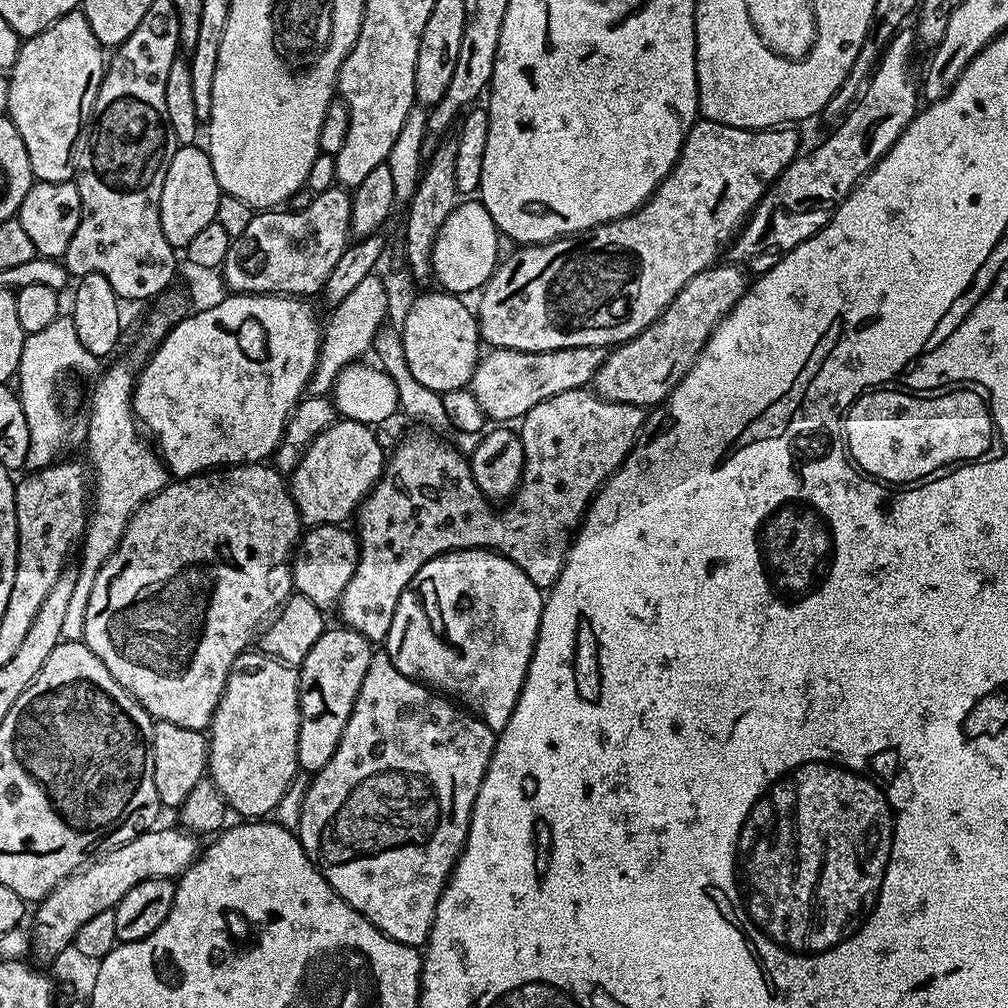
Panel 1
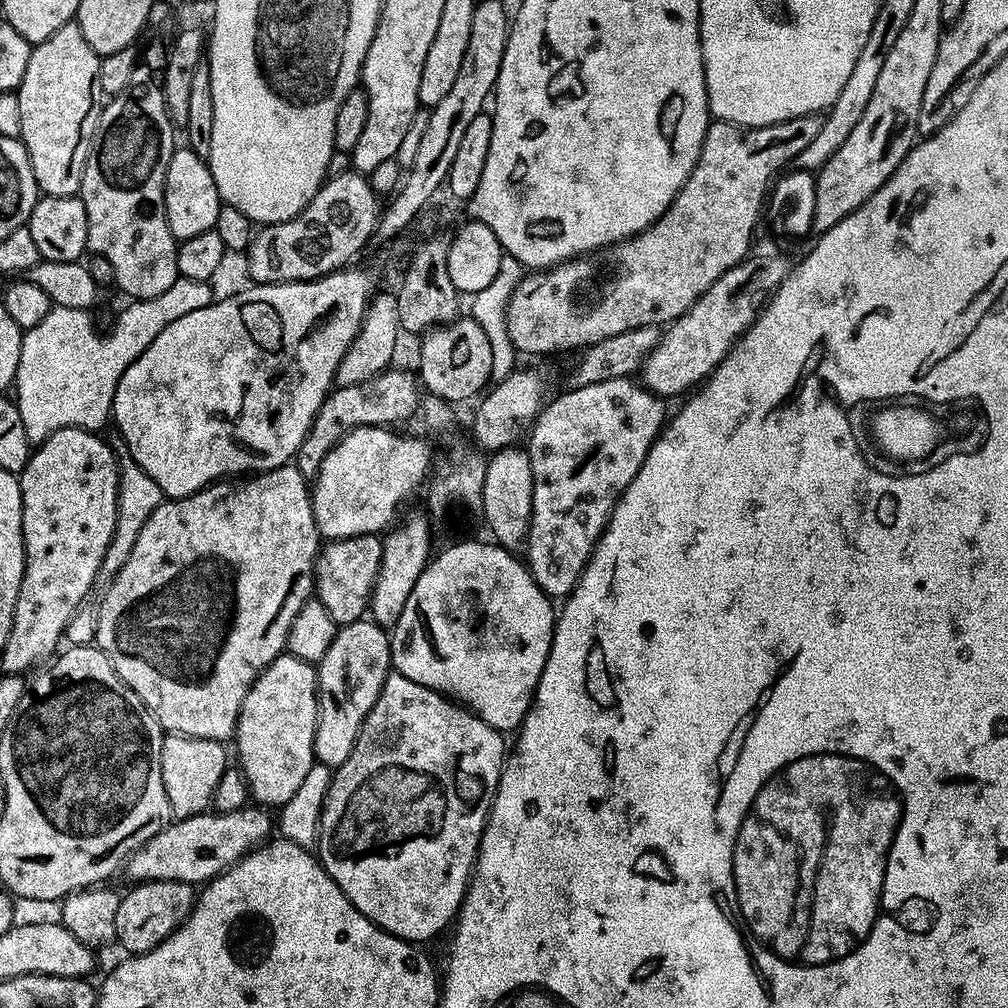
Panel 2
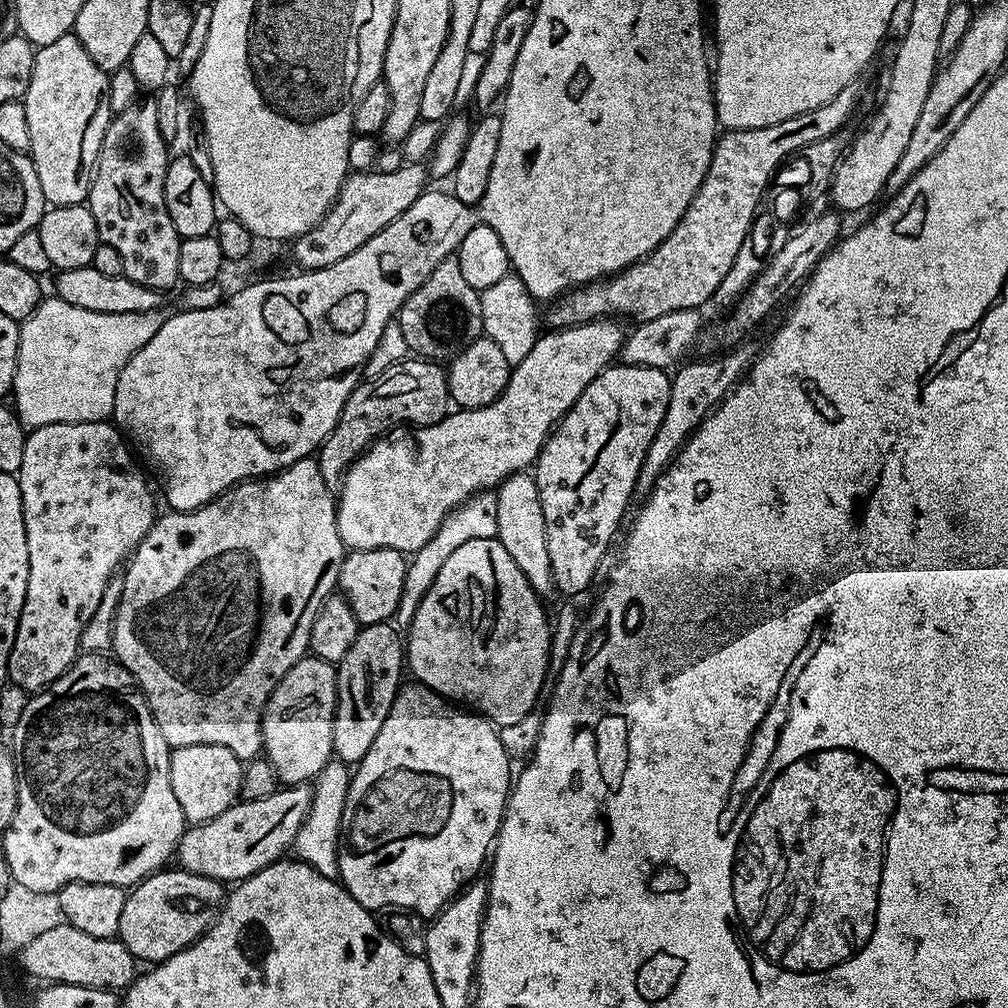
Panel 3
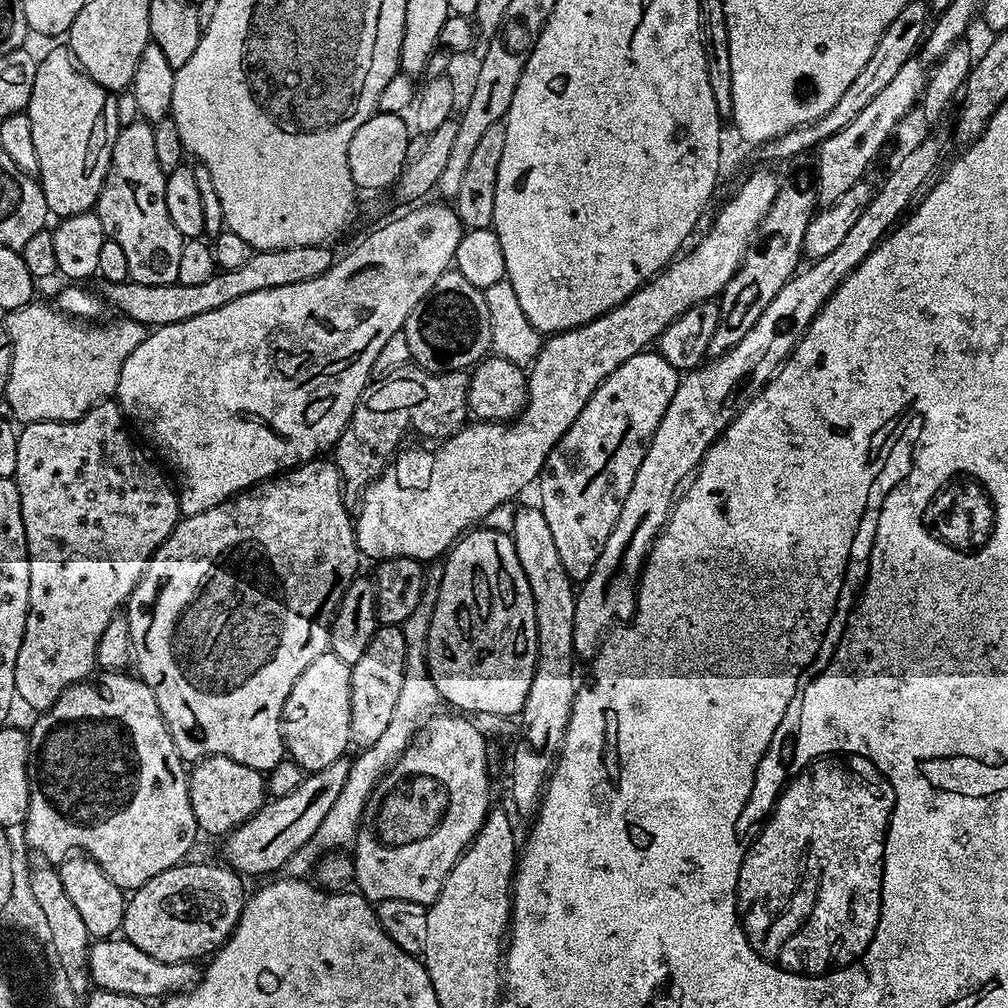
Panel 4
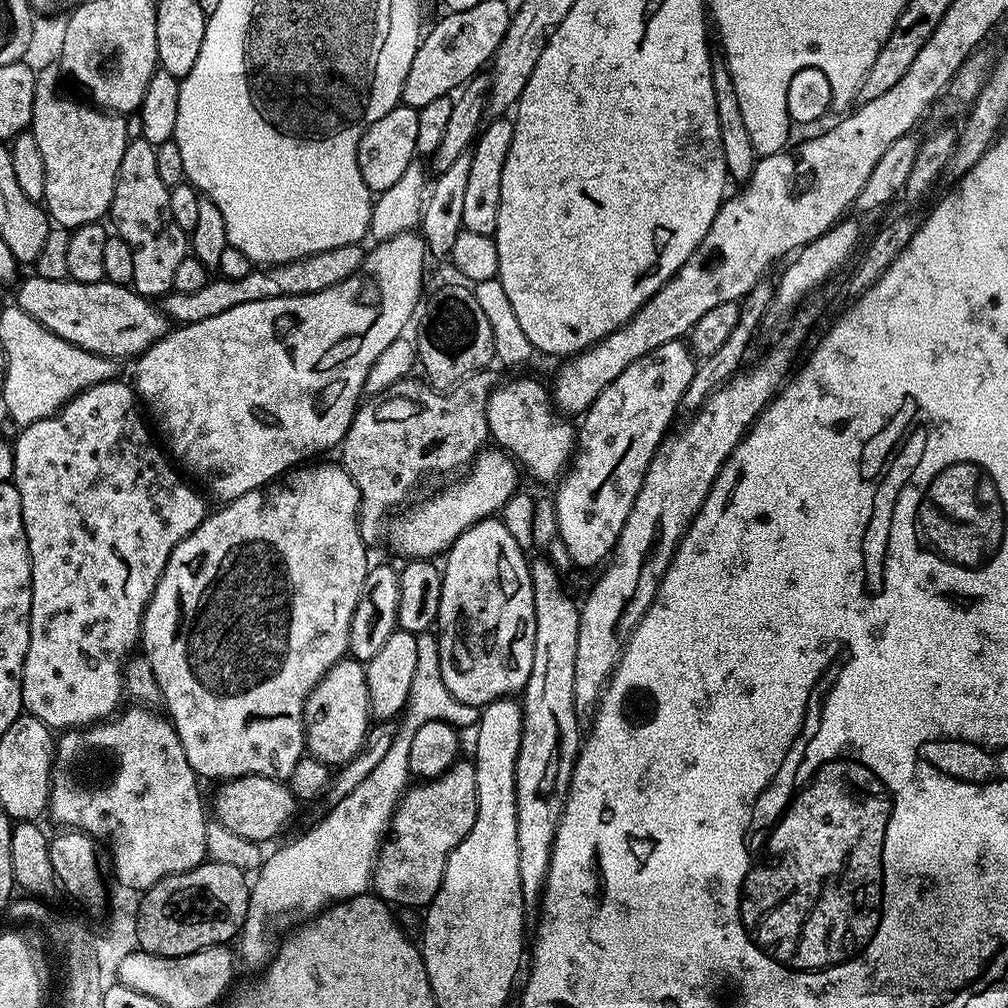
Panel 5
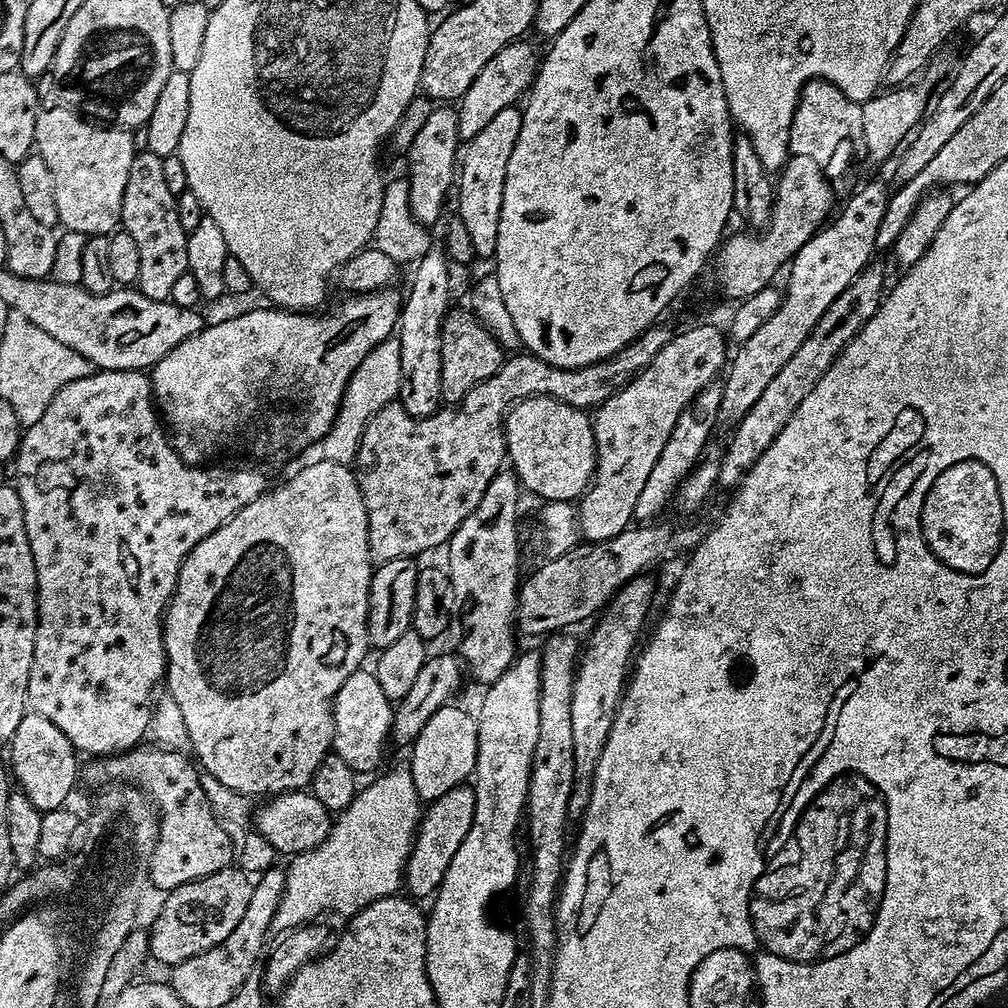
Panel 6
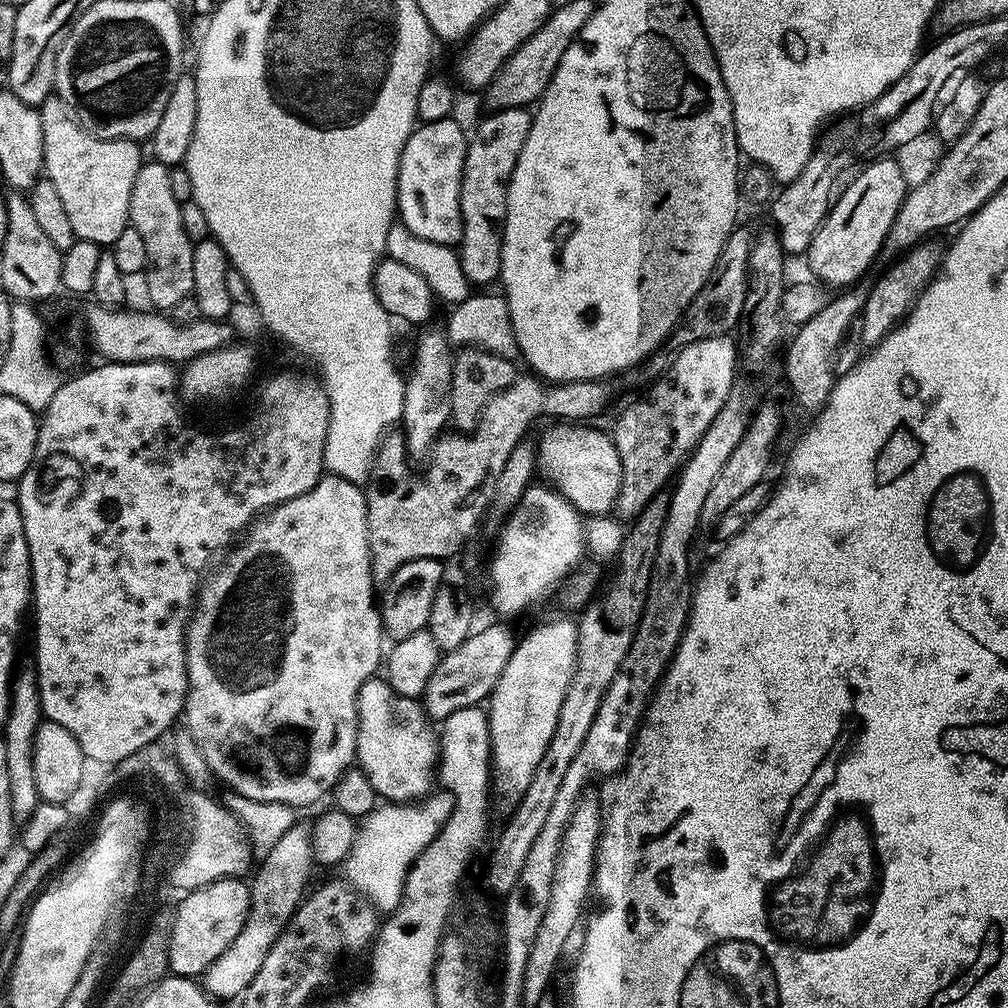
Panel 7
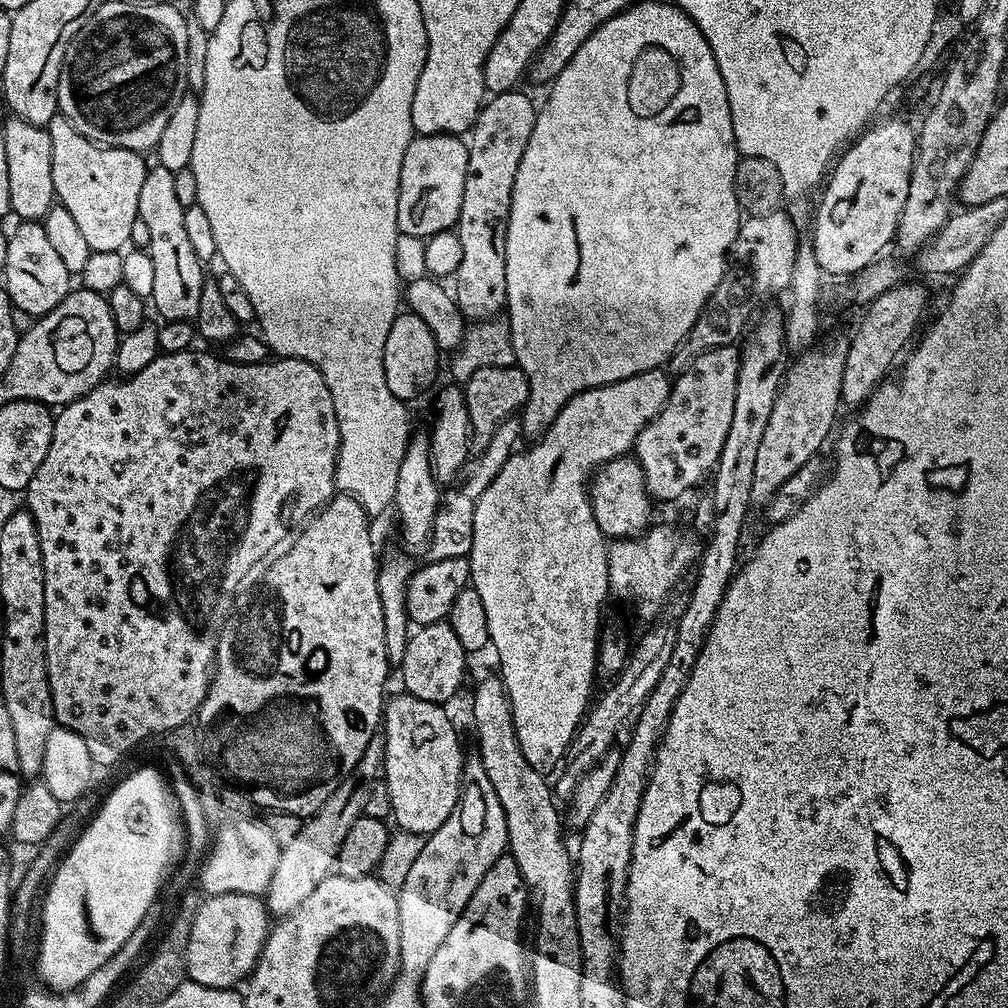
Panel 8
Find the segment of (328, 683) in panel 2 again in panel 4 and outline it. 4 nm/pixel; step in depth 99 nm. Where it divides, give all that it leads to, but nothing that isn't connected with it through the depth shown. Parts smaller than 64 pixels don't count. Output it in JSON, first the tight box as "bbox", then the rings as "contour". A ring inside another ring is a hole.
{"bbox":[350,627,406,749],"contour":[[[377,627],[366,654],[351,664],[350,674],[350,730],[351,743],[361,749],[378,742],[381,734],[388,732],[390,717],[394,714],[394,705],[402,687],[402,666],[406,662],[406,638],[403,627]]]}

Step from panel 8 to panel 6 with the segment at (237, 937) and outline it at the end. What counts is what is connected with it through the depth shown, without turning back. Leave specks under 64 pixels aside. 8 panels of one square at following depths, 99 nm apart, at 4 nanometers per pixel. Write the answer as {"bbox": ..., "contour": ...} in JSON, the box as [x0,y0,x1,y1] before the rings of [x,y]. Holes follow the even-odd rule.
{"bbox":[150,866,253,966],"contour":[[[229,866],[194,882],[186,882],[168,893],[162,912],[150,924],[151,959],[171,966],[218,946],[218,942],[226,939],[230,930],[242,922],[250,906],[252,885],[253,881],[240,869]]]}

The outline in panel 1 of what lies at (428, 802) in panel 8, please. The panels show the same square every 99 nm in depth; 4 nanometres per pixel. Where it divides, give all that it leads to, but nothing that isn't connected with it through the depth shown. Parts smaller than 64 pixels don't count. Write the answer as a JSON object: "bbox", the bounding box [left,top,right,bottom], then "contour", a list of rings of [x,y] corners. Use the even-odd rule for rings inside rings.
{"bbox":[207,650,300,818],"contour":[[[249,650],[234,662],[222,698],[212,715],[208,746],[207,775],[216,785],[224,803],[240,818],[264,818],[276,807],[295,778],[298,762],[300,725],[300,678],[295,667],[283,664],[275,655]]]}

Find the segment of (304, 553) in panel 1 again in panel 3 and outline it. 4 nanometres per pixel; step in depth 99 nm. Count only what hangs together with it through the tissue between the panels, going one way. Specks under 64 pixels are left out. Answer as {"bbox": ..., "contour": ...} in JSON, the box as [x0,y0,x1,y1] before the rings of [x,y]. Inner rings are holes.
{"bbox":[338,548,409,625],"contour":[[[389,548],[349,551],[345,555],[344,564],[340,568],[338,588],[345,602],[350,606],[350,610],[354,610],[357,625],[382,624],[395,617],[402,598],[408,566],[409,561],[405,553]]]}

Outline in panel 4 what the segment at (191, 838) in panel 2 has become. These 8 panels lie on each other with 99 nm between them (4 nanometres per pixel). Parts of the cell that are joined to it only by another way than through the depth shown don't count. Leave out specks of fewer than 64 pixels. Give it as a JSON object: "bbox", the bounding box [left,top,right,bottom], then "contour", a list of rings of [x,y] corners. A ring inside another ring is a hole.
{"bbox":[223,758,352,877],"contour":[[[341,758],[330,762],[330,766],[326,766],[322,770],[305,775],[300,785],[285,797],[269,799],[258,811],[250,818],[246,818],[246,822],[239,824],[233,832],[223,837],[224,844],[223,863],[232,871],[240,873],[241,877],[248,876],[264,876],[276,874],[279,868],[283,869],[287,865],[288,860],[302,846],[306,846],[310,842],[310,838],[318,830],[318,826],[322,826],[322,818],[326,818],[326,814],[330,810],[330,806],[334,806],[335,800],[338,798],[342,786],[346,786],[346,774],[350,774],[350,766],[352,760]]]}

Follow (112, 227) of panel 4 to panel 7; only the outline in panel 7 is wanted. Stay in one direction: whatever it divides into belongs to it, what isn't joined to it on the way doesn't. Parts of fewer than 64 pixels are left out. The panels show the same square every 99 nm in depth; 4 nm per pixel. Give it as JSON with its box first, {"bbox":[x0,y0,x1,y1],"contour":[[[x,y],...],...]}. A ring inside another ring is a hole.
{"bbox":[128,162,194,310],"contour":[[[156,162],[145,163],[136,176],[136,185],[132,191],[132,201],[128,211],[130,224],[137,228],[146,244],[146,277],[148,276],[148,300],[153,309],[171,310],[178,302],[192,296],[194,286],[194,242],[182,226],[182,210],[174,206],[171,186],[163,179],[152,179],[162,172]]]}

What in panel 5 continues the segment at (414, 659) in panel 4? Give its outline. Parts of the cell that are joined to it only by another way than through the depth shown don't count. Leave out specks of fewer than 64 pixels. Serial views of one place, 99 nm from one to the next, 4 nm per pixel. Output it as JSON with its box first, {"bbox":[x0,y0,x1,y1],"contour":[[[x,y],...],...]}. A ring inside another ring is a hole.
{"bbox":[238,631,481,970],"contour":[[[435,631],[419,633],[416,642],[418,656],[417,661],[414,662],[414,682],[410,682],[408,704],[399,717],[396,737],[394,742],[390,742],[390,750],[386,750],[386,756],[382,758],[382,762],[378,762],[378,766],[374,766],[374,770],[363,779],[358,787],[350,790],[350,794],[346,794],[346,798],[342,798],[342,802],[331,805],[327,809],[329,812],[313,828],[306,829],[297,840],[290,841],[285,848],[276,848],[272,853],[268,852],[263,857],[263,864],[255,873],[250,884],[246,918],[238,937],[238,945],[240,944],[238,956],[243,967],[244,964],[248,968],[256,968],[255,970],[263,970],[268,967],[269,960],[278,951],[278,941],[281,939],[282,933],[293,927],[294,921],[291,920],[291,916],[311,918],[331,905],[339,904],[355,896],[363,896],[369,891],[372,872],[376,868],[376,856],[380,853],[380,845],[392,823],[392,812],[410,784],[408,771],[410,741],[414,739],[414,734],[418,734],[419,728],[426,726],[426,722],[446,722],[453,726],[479,724],[481,709],[474,704],[458,702],[458,698],[454,698],[454,694],[450,694],[450,690],[446,690],[446,684],[442,682],[442,664],[438,654]]]}

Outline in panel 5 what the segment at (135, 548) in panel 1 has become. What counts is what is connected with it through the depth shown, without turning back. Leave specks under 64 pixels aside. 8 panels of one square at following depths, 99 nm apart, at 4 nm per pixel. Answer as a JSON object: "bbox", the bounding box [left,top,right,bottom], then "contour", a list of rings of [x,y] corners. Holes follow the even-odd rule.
{"bbox":[139,462,370,782],"contour":[[[320,462],[297,466],[275,482],[250,490],[238,499],[225,503],[217,512],[216,509],[209,511],[203,522],[189,536],[182,538],[178,546],[174,546],[166,562],[166,570],[162,570],[162,578],[144,611],[144,621],[140,623],[139,647],[150,662],[150,670],[154,670],[154,678],[158,678],[163,707],[168,707],[167,719],[172,721],[182,742],[186,762],[190,762],[197,777],[204,779],[205,776],[215,782],[233,780],[239,776],[265,776],[287,781],[299,760],[306,756],[304,704],[316,688],[316,683],[339,660],[345,659],[348,652],[350,618],[354,614],[354,606],[358,606],[358,594],[362,594],[362,582],[370,567],[369,549],[360,537],[360,495],[358,486],[354,486],[350,474],[339,463],[316,463]]]}

